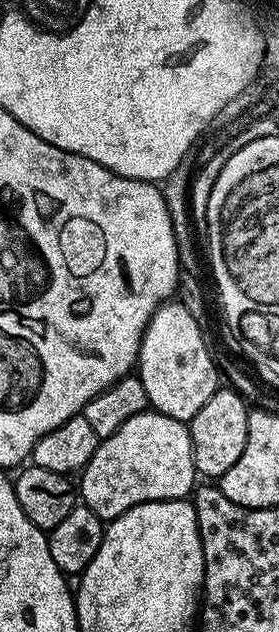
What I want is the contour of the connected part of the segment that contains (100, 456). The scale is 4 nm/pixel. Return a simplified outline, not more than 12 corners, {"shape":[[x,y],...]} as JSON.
{"shape":[[154,410],[100,439],[78,495],[104,522],[190,497],[190,427]]}

